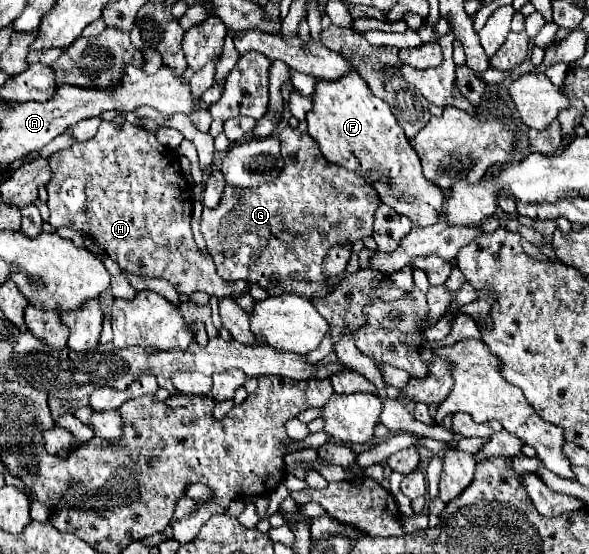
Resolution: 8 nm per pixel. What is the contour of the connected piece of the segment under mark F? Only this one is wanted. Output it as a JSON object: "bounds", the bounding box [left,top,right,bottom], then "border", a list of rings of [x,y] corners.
{"bounds":[306,71,446,227],"border":[[[352,71],[340,81],[318,81],[314,107],[306,121],[308,135],[318,141],[326,161],[344,167],[362,179],[372,179],[372,175],[378,173],[378,179],[372,181],[372,185],[382,203],[406,215],[416,227],[438,223],[446,203],[444,189],[438,189],[438,185],[422,175],[418,155],[404,137],[404,131],[392,115],[388,103],[372,95],[366,81],[358,73]]]}

